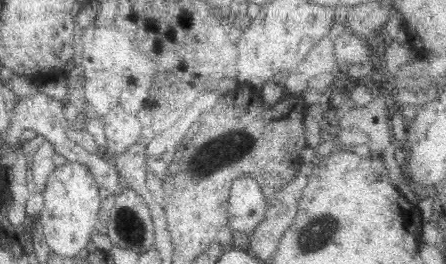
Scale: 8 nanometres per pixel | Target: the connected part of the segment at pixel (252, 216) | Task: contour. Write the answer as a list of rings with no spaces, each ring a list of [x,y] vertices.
[[[249,174],[234,179],[227,199],[229,223],[241,231],[241,239],[245,239],[266,215],[265,197],[261,193],[259,183]]]

